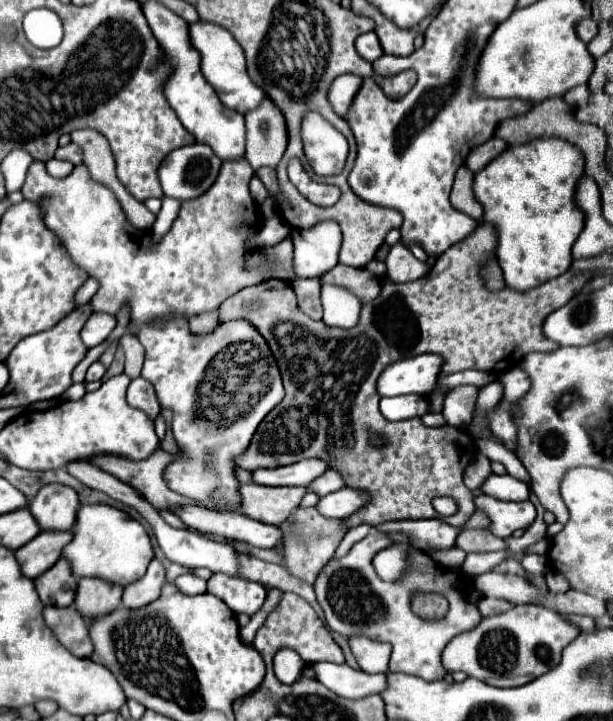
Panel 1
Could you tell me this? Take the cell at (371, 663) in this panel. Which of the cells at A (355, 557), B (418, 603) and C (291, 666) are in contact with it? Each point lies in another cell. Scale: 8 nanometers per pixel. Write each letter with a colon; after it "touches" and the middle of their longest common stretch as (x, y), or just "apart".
A: touches (377, 641)
B: apart
C: apart

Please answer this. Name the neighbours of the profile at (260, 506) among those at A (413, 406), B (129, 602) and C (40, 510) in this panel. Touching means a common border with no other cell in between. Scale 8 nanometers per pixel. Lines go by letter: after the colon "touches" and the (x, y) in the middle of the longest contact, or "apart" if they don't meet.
A: apart
B: apart
C: apart

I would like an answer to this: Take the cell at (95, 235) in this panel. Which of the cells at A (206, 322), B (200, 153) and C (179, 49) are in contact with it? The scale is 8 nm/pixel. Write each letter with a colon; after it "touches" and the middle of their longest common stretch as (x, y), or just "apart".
A: touches (203, 312)
B: touches (206, 189)
C: touches (233, 160)

